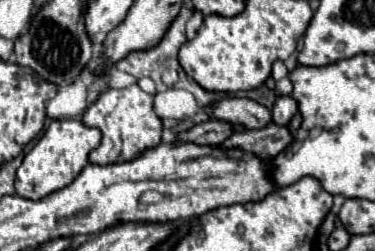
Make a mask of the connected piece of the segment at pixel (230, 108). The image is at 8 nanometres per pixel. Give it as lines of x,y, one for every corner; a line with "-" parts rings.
225,98
211,106
213,106
211,118
225,120
231,124
241,124
247,130
265,128
267,124
271,124
271,112
249,98

